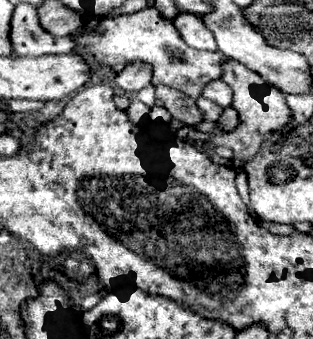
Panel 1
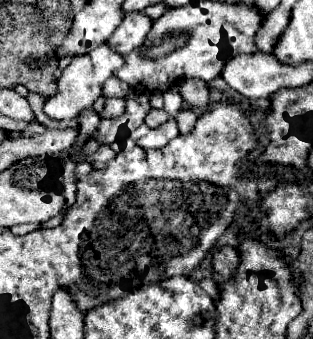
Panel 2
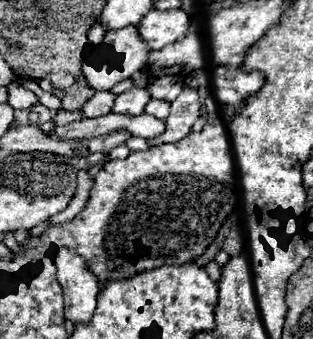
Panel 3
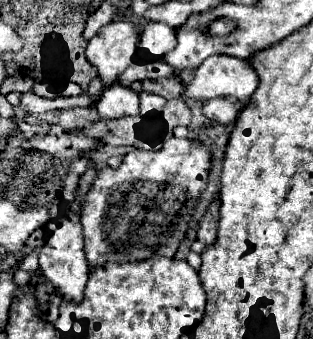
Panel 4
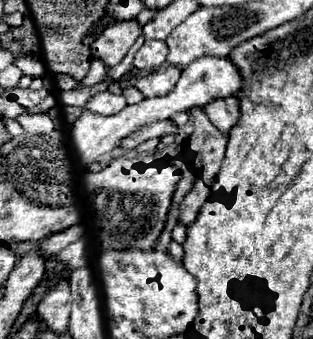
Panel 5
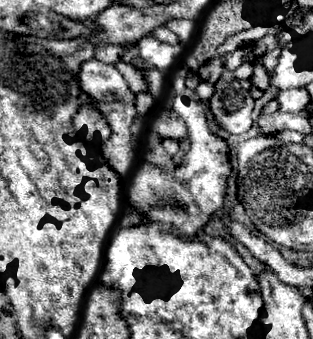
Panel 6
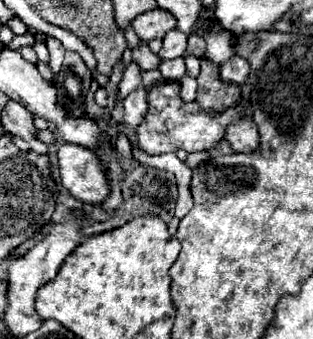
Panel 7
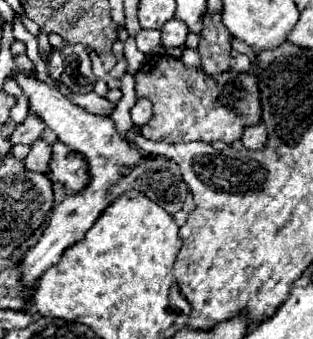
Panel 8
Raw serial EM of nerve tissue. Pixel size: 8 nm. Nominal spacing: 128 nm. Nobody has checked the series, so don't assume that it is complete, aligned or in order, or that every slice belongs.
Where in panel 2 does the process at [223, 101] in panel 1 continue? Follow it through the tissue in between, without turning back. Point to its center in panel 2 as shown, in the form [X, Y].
[114, 88]

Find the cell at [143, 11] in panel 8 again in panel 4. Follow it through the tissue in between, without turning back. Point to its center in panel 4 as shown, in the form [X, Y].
[114, 50]

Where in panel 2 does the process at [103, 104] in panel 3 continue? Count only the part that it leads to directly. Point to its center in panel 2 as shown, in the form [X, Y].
[89, 121]

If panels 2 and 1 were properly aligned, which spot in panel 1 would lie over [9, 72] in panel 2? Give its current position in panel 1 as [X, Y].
[312, 74]

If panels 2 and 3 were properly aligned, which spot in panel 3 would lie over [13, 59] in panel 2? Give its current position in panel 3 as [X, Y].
[23, 56]

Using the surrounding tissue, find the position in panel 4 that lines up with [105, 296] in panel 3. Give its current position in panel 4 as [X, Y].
[95, 299]

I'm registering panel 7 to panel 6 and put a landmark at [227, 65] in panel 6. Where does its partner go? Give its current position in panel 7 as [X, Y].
[69, 70]

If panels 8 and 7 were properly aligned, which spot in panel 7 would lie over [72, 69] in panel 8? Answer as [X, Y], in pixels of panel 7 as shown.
[76, 67]

